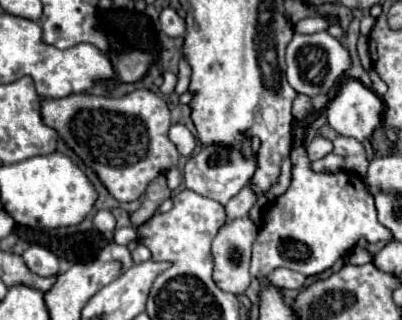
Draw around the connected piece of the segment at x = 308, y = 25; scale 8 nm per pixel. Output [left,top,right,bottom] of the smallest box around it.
[294,17,329,34]

